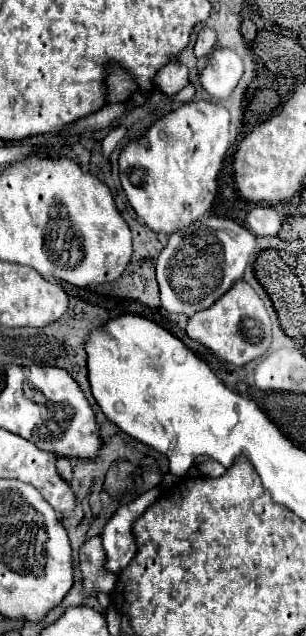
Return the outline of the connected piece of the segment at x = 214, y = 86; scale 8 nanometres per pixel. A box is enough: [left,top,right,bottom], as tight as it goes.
[199,47,243,99]

